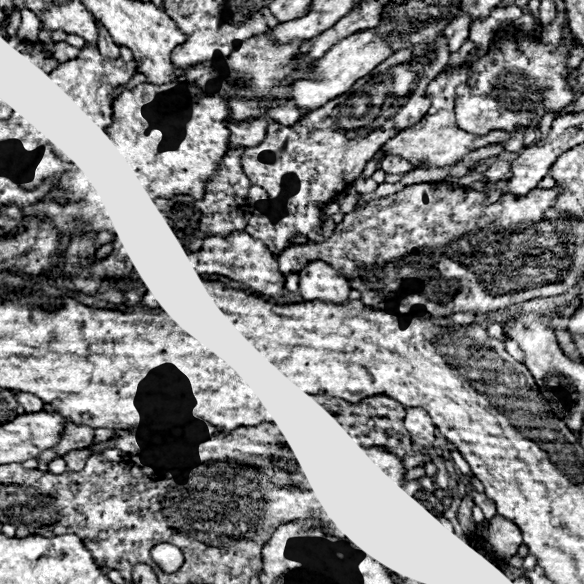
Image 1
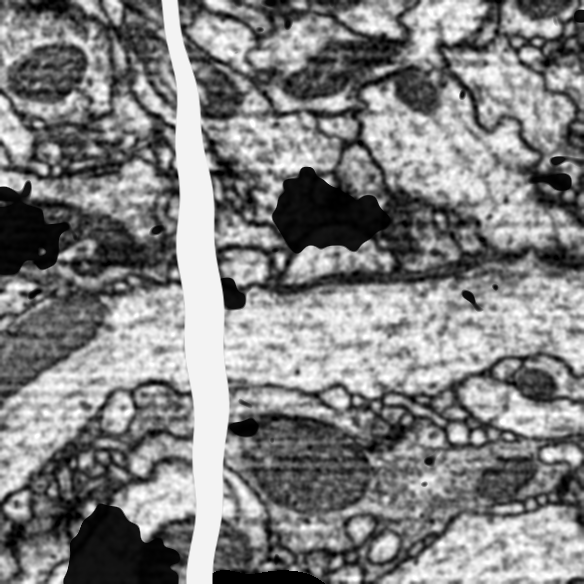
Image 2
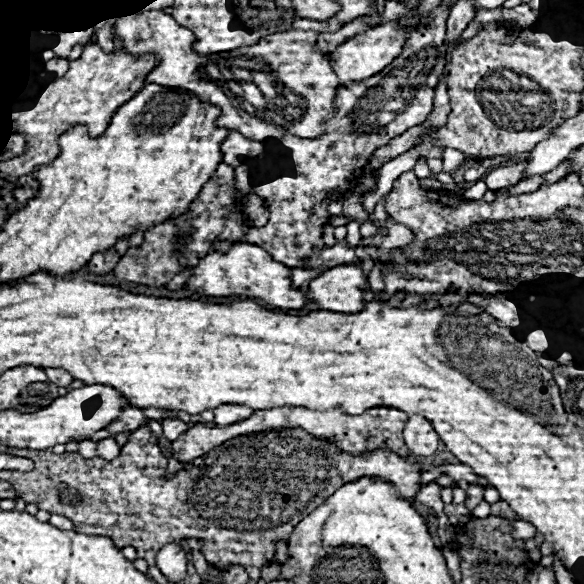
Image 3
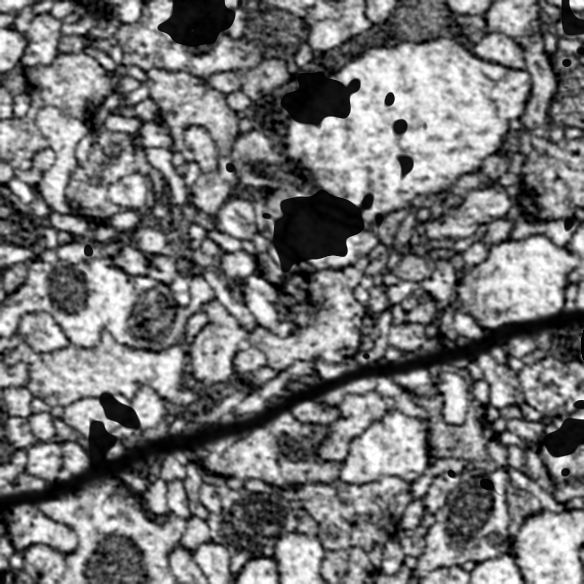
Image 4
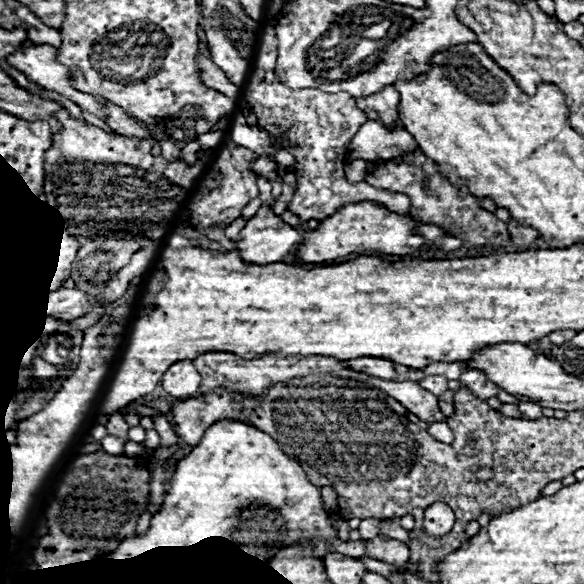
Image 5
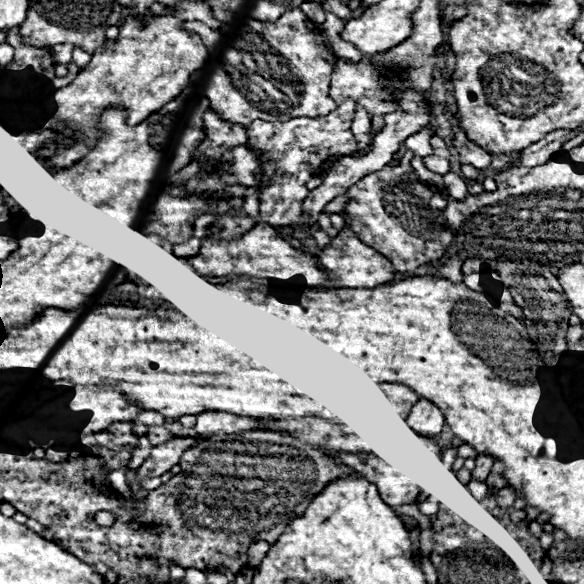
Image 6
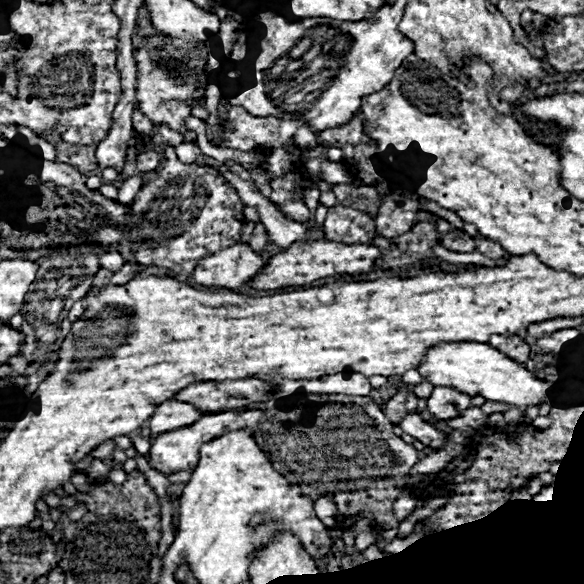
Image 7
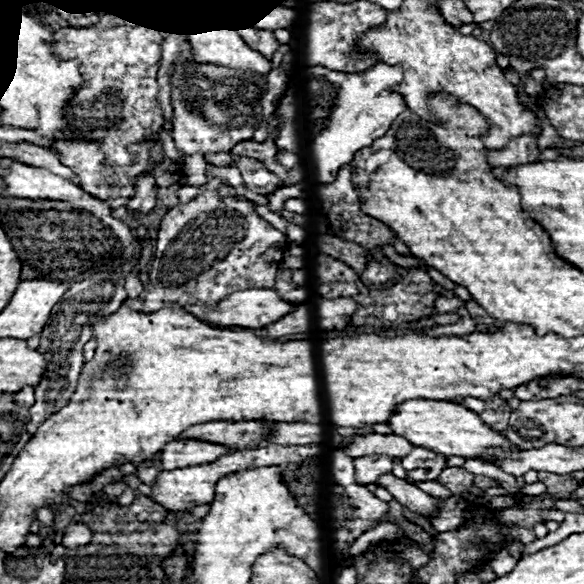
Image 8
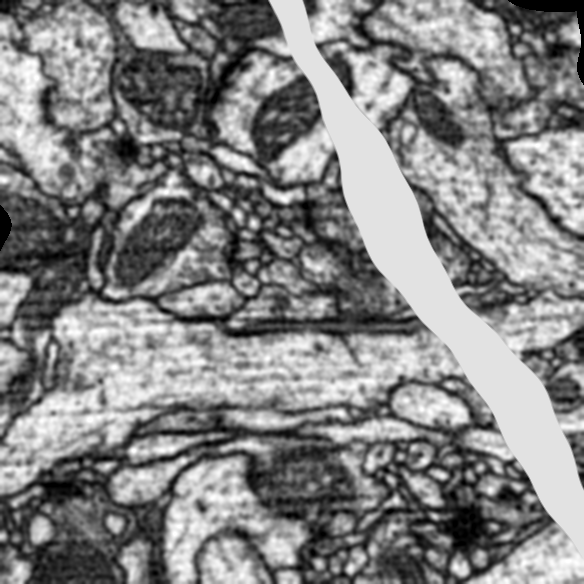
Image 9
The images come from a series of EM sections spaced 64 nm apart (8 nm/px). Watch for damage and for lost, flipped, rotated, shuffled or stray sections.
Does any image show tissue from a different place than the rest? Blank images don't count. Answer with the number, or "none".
4

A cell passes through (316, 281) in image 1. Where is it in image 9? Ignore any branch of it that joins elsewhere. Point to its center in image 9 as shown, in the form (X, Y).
(217, 298)

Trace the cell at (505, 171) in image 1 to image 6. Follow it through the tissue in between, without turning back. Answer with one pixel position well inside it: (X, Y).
(537, 154)

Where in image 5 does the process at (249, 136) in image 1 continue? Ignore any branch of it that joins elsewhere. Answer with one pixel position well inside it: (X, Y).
(383, 109)

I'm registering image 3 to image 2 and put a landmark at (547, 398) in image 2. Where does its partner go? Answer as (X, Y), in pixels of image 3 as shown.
(23, 408)

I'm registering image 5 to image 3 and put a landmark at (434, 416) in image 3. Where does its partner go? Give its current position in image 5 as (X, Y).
(166, 358)

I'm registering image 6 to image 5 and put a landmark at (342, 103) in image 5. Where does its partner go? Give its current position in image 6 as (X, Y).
(262, 127)

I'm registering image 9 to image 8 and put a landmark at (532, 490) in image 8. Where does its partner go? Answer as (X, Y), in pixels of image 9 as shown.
(518, 474)

